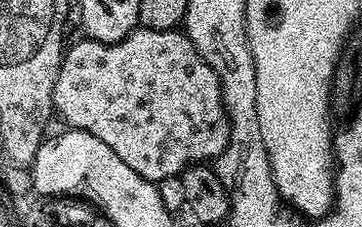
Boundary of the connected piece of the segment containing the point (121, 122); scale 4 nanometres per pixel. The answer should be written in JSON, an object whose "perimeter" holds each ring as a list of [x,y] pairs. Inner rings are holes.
{"perimeter":[[[138,27],[126,39],[113,45],[91,39],[80,39],[77,45],[69,44],[64,56],[60,58],[60,70],[58,71],[58,79],[54,83],[52,107],[55,116],[61,117],[68,129],[77,129],[83,133],[94,135],[94,139],[102,139],[102,143],[106,143],[106,147],[110,147],[110,151],[114,151],[114,155],[118,155],[118,159],[122,159],[122,163],[126,163],[126,167],[138,171],[138,175],[142,175],[146,180],[153,183],[159,183],[162,179],[179,177],[189,165],[211,162],[220,156],[230,135],[228,116],[224,110],[224,100],[222,99],[220,77],[214,75],[214,67],[210,67],[210,63],[206,63],[206,59],[202,59],[202,55],[198,55],[194,43],[188,38],[188,34],[179,28],[154,31],[153,29]]]}

